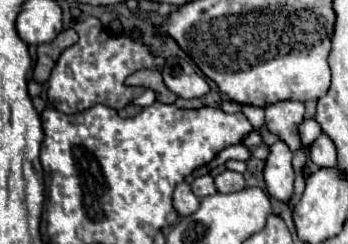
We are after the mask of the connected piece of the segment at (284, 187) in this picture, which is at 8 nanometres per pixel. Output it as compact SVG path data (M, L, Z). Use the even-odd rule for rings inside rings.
M277 141L271 145L271 153L265 163L265 183L267 183L267 193L271 199L289 203L293 197L293 165L291 165L293 153L289 151L285 141Z

